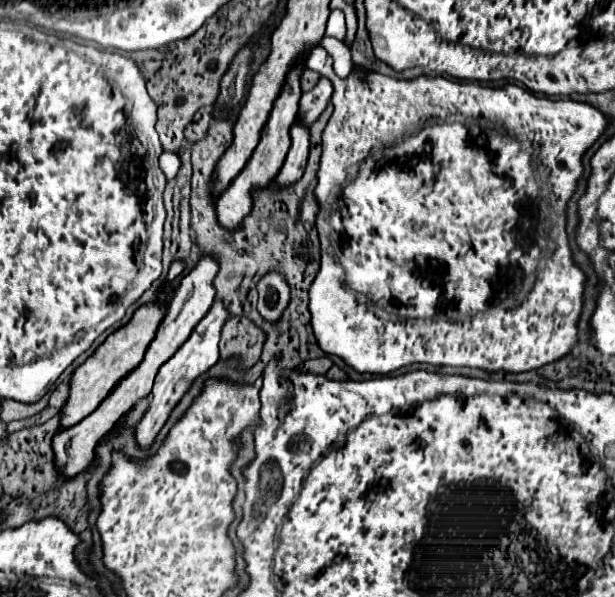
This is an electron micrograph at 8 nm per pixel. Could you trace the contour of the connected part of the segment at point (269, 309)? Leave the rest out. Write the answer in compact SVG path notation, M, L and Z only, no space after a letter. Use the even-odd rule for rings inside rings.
M276 272L264 276L260 282L258 282L258 312L270 320L270 322L276 322L282 314L282 310L286 308L288 300L290 300L290 288L288 284L284 282L284 278Z

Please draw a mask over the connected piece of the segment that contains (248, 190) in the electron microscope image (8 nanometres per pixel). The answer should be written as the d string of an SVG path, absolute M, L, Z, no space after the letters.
M298 64L286 78L286 84L284 84L284 92L280 92L278 100L274 102L274 108L272 108L272 114L262 130L262 138L260 138L260 144L256 146L252 158L248 160L248 164L244 166L244 170L240 172L240 176L230 184L228 190L224 190L224 194L220 196L220 202L216 204L216 214L218 214L218 224L228 230L228 232L236 232L242 228L244 224L244 218L252 212L252 194L256 188L268 188L268 184L272 184L272 180L278 176L282 164L284 164L284 158L286 158L286 152L290 148L290 126L294 124L296 120L296 114L298 114L298 100L302 96L302 90L300 90L300 72L304 70L302 64Z

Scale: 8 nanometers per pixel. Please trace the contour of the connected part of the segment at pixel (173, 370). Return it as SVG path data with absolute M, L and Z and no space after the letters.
M212 304L212 308L208 310L208 314L198 322L198 326L192 330L190 338L176 350L176 354L158 370L156 374L156 382L154 382L154 388L152 388L152 402L150 402L150 408L148 412L144 414L144 418L140 420L138 424L138 430L136 430L136 440L140 446L148 448L158 430L164 426L170 410L174 408L174 404L184 396L184 392L188 390L188 386L194 382L196 376L200 376L202 372L206 372L210 366L214 366L218 362L218 342L220 342L220 330L224 326L224 322L230 318L230 312L224 308L224 304Z

